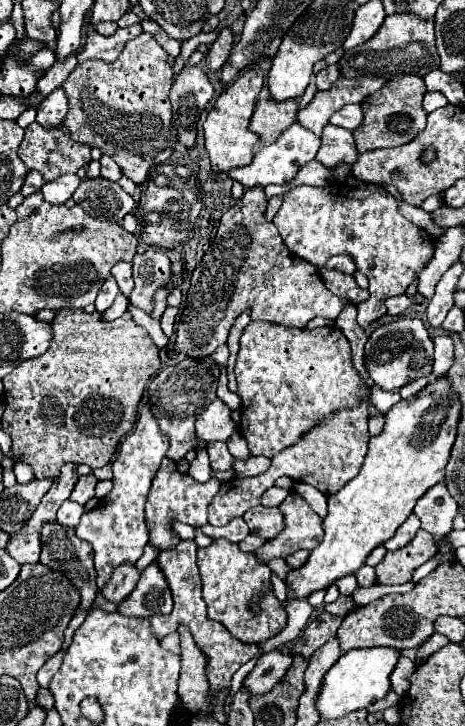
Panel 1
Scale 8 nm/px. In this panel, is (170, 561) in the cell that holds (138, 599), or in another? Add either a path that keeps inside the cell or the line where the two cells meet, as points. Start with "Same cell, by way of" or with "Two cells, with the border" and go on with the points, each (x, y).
Two cells, with the border (151, 618), (153, 616), (169, 615), (173, 611), (171, 589), (157, 561)

